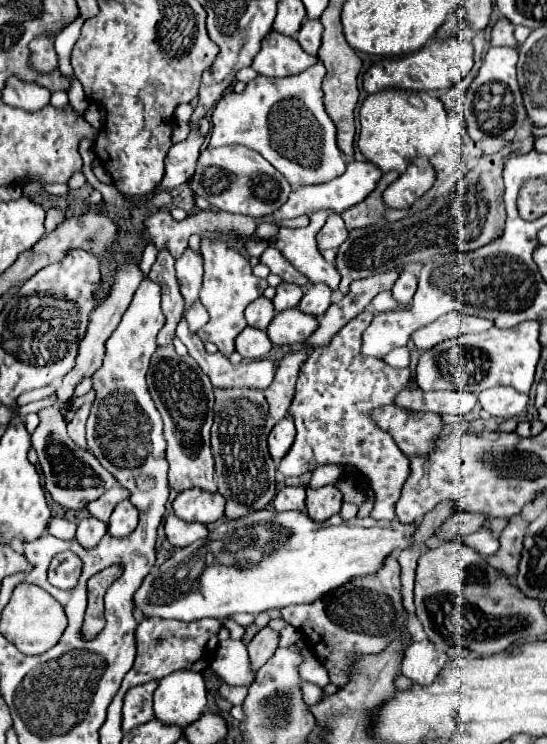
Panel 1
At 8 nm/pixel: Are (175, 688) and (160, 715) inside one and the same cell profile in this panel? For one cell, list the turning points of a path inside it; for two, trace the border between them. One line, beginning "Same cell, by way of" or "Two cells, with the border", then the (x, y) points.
Same cell, by way of (169, 702)

